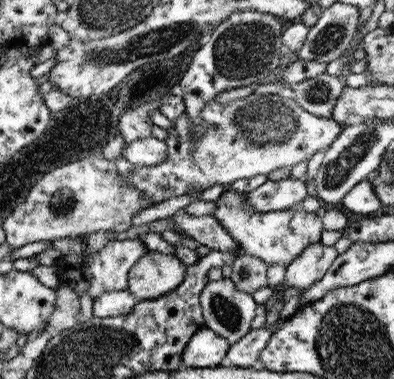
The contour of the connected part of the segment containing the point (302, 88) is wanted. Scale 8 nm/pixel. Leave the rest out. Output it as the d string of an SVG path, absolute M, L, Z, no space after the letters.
M322 73L311 79L296 83L291 86L294 91L294 101L307 113L317 118L327 118L336 104L344 88L344 82L337 76Z

